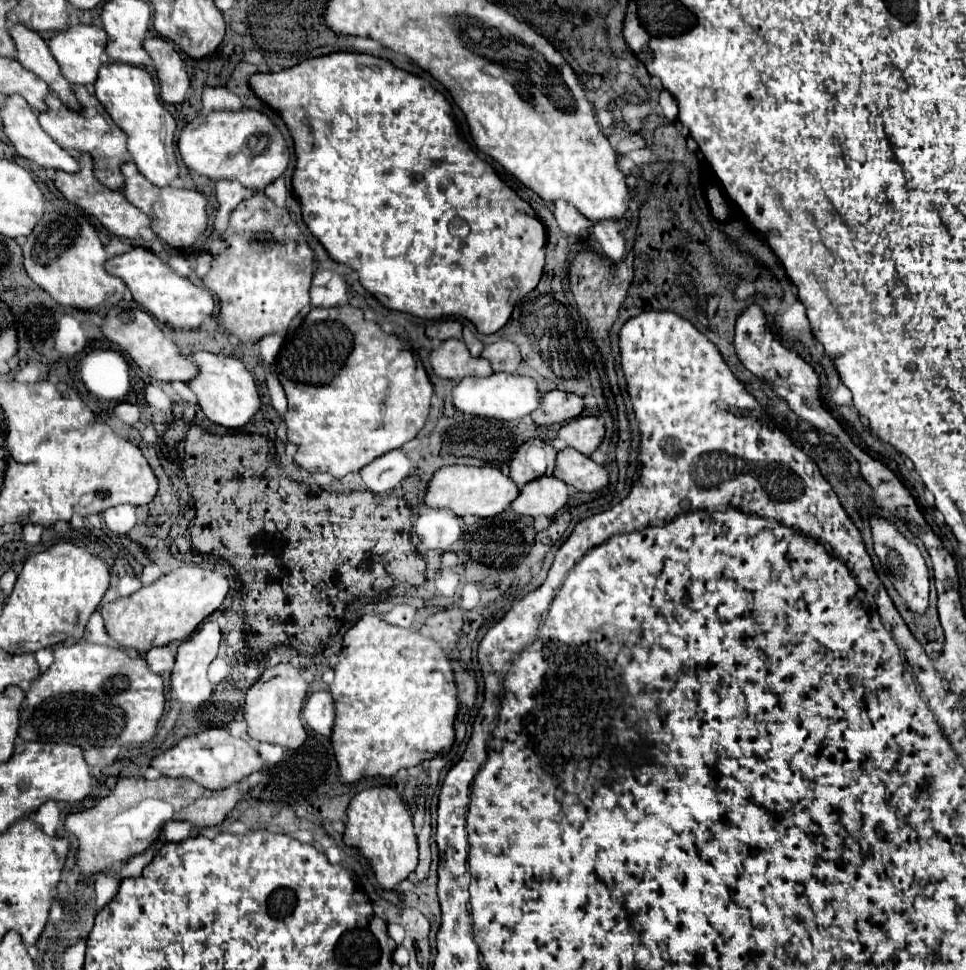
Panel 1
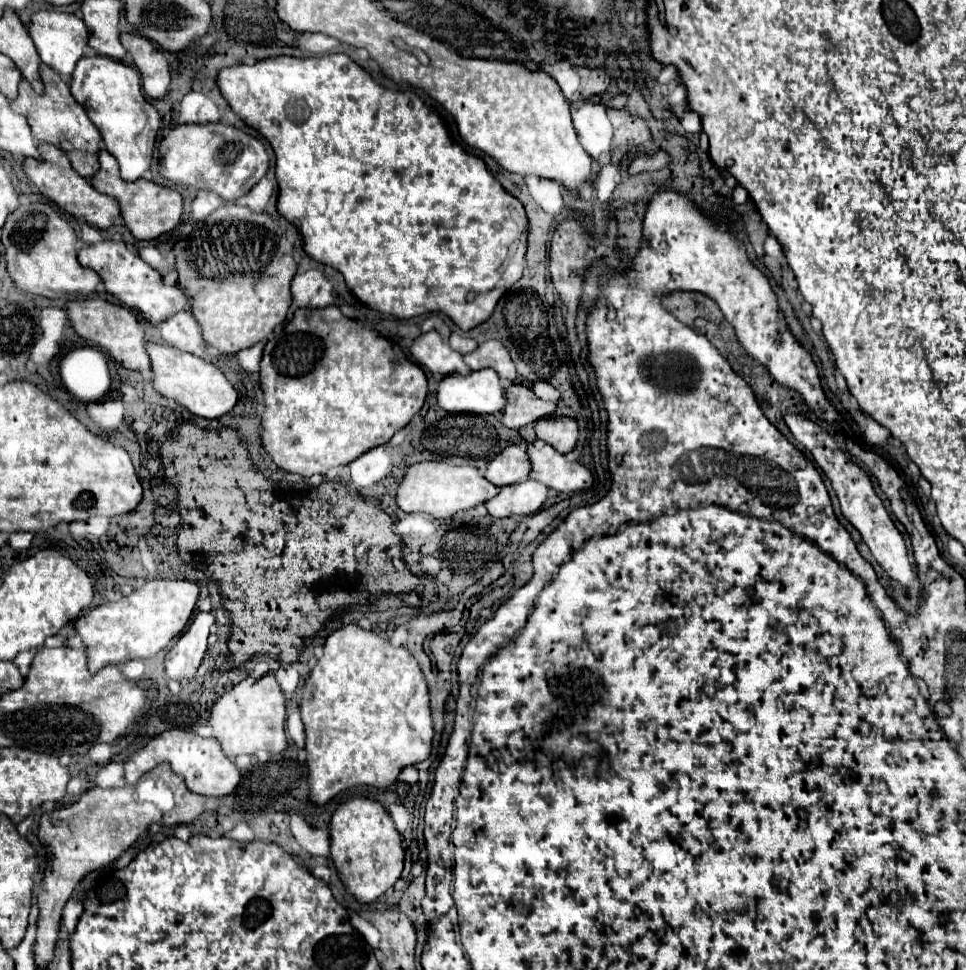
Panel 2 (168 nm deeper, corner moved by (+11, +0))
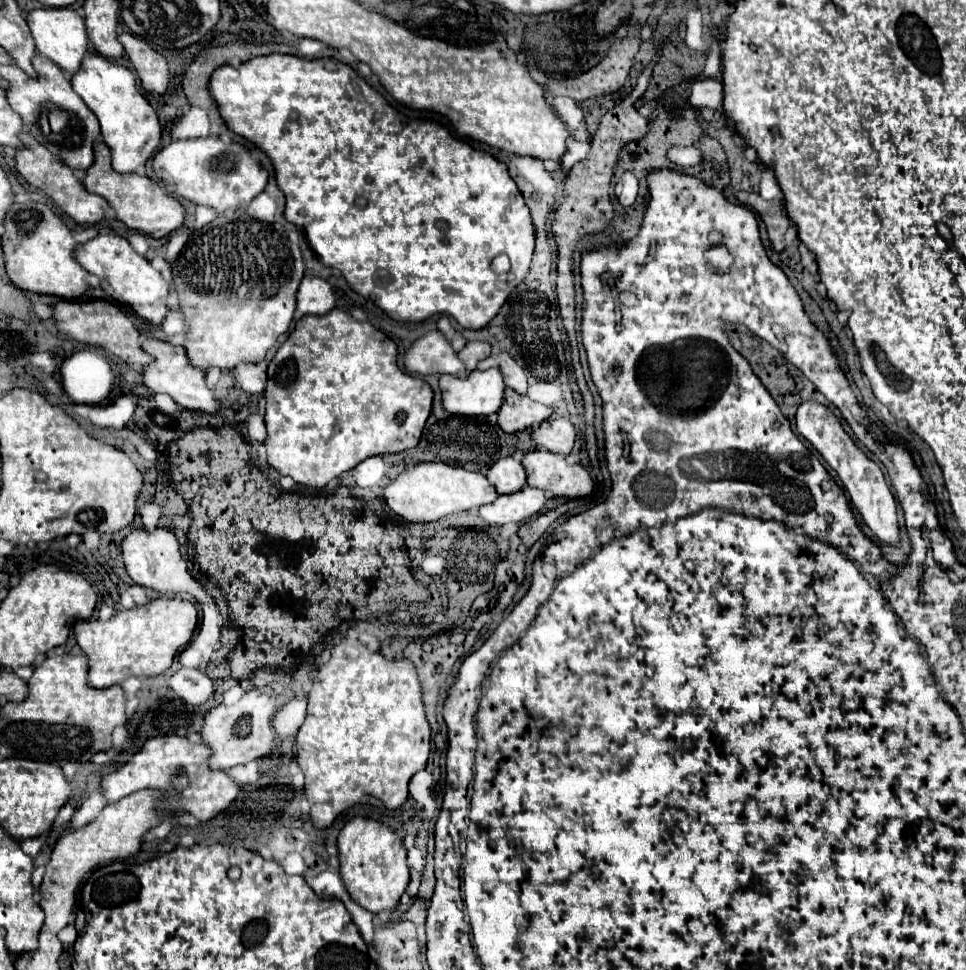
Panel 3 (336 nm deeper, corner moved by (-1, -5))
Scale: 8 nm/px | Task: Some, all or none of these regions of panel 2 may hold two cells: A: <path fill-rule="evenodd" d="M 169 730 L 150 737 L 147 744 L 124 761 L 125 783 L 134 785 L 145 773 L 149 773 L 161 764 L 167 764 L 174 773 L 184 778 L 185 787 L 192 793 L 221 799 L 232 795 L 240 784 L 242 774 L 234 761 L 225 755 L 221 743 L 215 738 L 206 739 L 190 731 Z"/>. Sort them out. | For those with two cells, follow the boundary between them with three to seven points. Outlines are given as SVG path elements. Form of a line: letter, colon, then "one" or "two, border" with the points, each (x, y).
A: one

